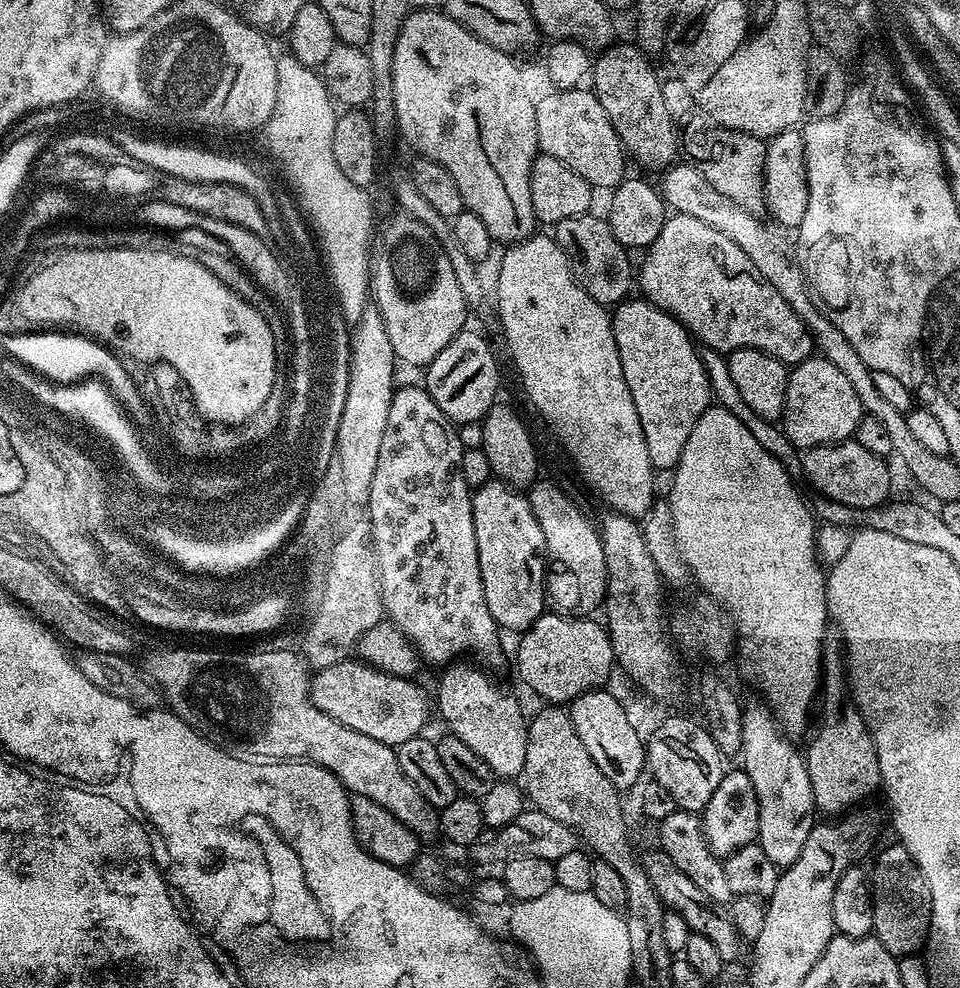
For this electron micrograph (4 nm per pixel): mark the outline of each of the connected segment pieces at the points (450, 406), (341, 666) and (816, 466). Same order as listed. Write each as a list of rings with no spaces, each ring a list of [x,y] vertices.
[[[465,330],[457,334],[426,366],[428,372],[422,380],[423,387],[436,399],[440,409],[449,420],[457,425],[475,424],[483,418],[493,404],[497,403],[496,391],[500,388],[500,368],[496,365],[496,356],[488,345],[488,340],[480,332]]]
[[[359,658],[339,660],[334,666],[319,669],[311,677],[310,691],[312,704],[322,710],[322,714],[330,714],[334,722],[342,722],[342,726],[350,726],[350,730],[358,730],[358,734],[366,734],[366,738],[374,738],[383,744],[398,745],[406,742],[406,738],[414,738],[425,731],[424,723],[428,720],[430,700],[424,697],[422,689],[416,685],[415,679],[407,676],[391,676],[372,668]]]
[[[855,439],[841,440],[837,444],[819,444],[817,448],[807,449],[803,456],[804,472],[809,482],[820,491],[821,497],[837,500],[857,510],[879,506],[889,499],[888,491],[892,488],[889,461]]]

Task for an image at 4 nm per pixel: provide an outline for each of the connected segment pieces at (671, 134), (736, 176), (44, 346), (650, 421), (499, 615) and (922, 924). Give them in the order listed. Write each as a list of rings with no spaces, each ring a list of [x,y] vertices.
[[[613,43],[595,57],[590,73],[591,87],[606,114],[610,114],[610,122],[614,122],[625,153],[648,168],[663,170],[677,159],[678,129],[662,103],[661,77],[656,77],[648,61],[651,59],[635,43],[620,43]]]
[[[711,122],[710,132],[704,132],[704,134],[683,132],[682,135],[686,138],[686,146],[682,152],[690,152],[696,156],[696,152],[706,152],[706,148],[716,150],[716,154],[706,152],[708,158],[716,158],[720,164],[720,174],[710,174],[710,186],[714,186],[714,190],[730,198],[730,202],[736,202],[738,206],[755,214],[764,208],[764,163],[768,145],[761,137],[722,128],[719,124]]]
[[[41,330],[38,332],[19,332],[16,336],[4,336],[4,348],[9,357],[19,360],[28,369],[59,384],[72,384],[85,378],[99,378],[104,384],[112,380],[128,380],[137,384],[132,369],[123,364],[125,361],[113,349],[91,336],[73,334],[68,330]]]
[[[625,298],[611,309],[614,342],[618,346],[618,358],[622,358],[622,374],[626,374],[630,398],[634,398],[634,406],[642,422],[642,434],[646,434],[646,450],[650,450],[652,467],[672,470],[682,458],[682,450],[686,450],[686,438],[690,438],[690,430],[694,430],[698,418],[702,418],[702,414],[713,403],[712,380],[708,377],[711,375],[702,362],[697,341],[680,321],[647,298],[632,299]]]
[[[499,478],[487,480],[473,491],[472,513],[486,606],[490,606],[490,614],[501,629],[523,633],[546,611],[546,553],[542,526],[538,526],[538,518],[534,518],[527,495]]]
[[[892,842],[889,848],[882,848],[875,853],[876,865],[870,868],[874,910],[872,931],[892,956],[910,956],[919,953],[928,939],[928,928],[932,924],[930,890],[926,886],[926,878],[922,878],[916,868],[914,858],[910,858],[899,842]]]

